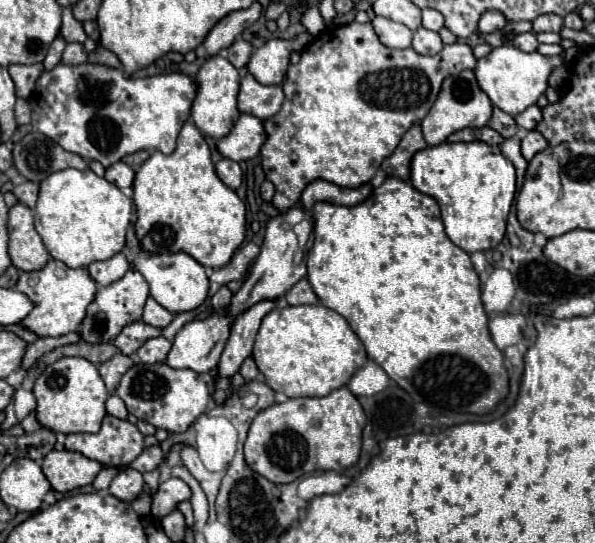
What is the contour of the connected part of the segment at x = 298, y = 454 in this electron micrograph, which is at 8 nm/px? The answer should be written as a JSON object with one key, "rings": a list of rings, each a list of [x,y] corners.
{"rings":[[[335,389],[325,397],[299,397],[285,403],[271,405],[253,419],[245,441],[245,461],[259,475],[273,483],[291,483],[311,471],[343,471],[357,463],[361,451],[361,431],[365,427],[365,413],[357,397],[347,389]]]}

